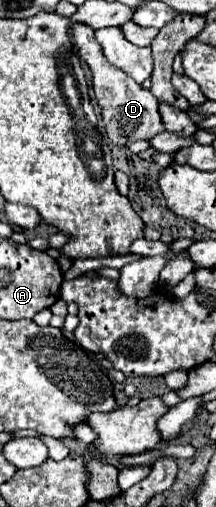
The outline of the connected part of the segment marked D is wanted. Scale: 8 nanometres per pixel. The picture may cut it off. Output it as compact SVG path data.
M74 24L74 42L78 48L80 58L88 64L88 68L92 70L94 76L94 94L98 98L98 104L102 108L102 120L104 120L104 130L106 136L110 138L110 142L118 144L118 146L126 146L130 142L136 140L148 140L154 134L160 134L164 130L162 126L162 118L158 114L158 100L144 90L140 84L136 84L128 74L124 74L122 70L118 70L116 66L112 66L104 54L100 44L94 38L94 30L86 24Z

